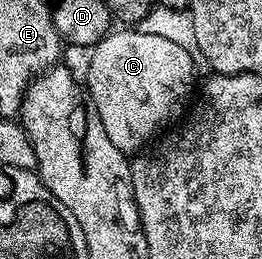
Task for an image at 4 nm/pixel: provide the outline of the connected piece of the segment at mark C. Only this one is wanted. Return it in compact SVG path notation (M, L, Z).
M138 28L112 29L94 49L85 81L87 92L101 116L101 124L105 124L109 140L124 154L134 155L184 117L185 107L196 89L196 59L171 40L146 35Z

